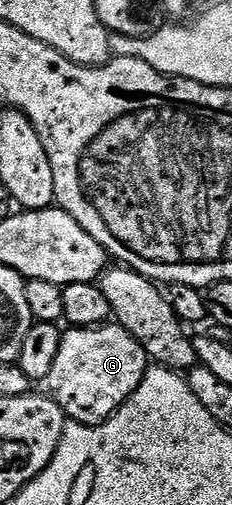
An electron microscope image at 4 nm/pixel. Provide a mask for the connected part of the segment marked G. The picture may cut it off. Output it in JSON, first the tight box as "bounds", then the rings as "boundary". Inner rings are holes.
{"bounds":[49,324,147,426],"boundary":[[[103,324],[70,328],[63,333],[56,364],[52,364],[49,393],[69,421],[82,426],[99,426],[130,399],[136,388],[140,388],[147,365],[144,348],[122,326]]]}

